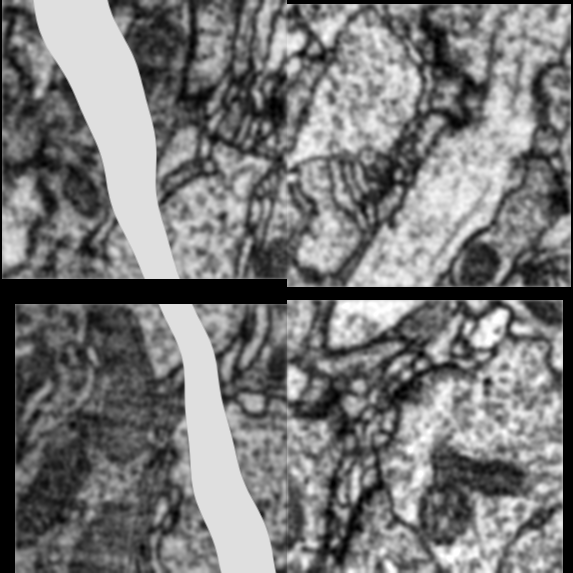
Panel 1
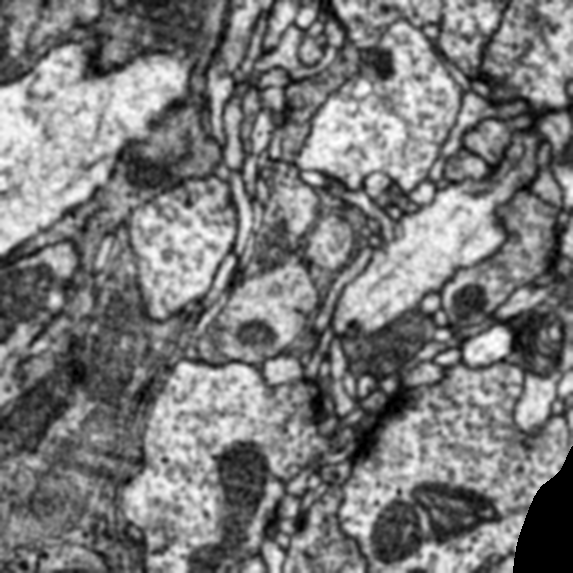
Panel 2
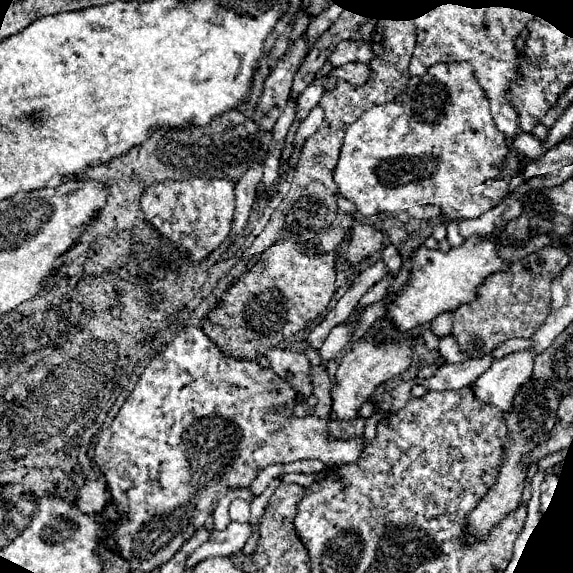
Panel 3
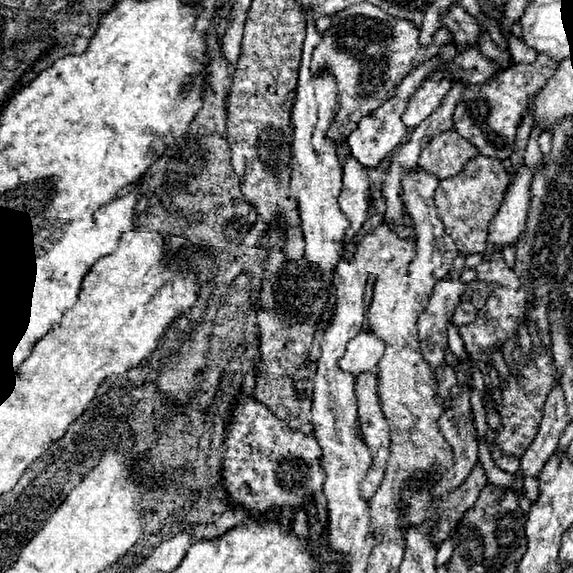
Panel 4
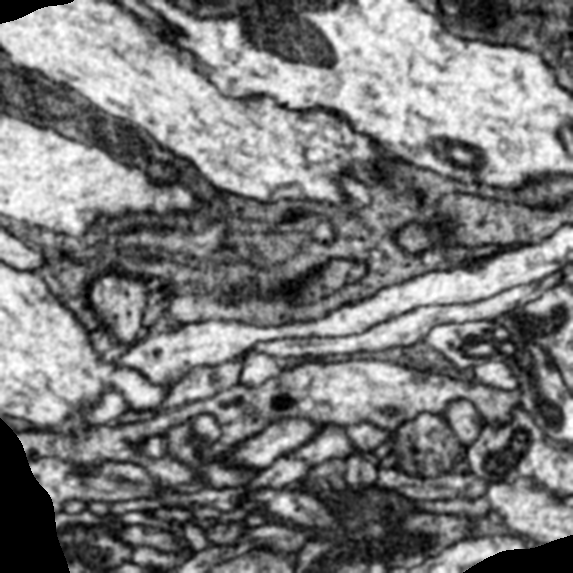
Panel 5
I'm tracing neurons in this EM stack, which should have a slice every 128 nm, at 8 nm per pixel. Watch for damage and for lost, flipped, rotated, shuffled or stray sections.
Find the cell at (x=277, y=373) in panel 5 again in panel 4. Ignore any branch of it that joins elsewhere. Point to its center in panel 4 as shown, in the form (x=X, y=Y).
(x=364, y=353)

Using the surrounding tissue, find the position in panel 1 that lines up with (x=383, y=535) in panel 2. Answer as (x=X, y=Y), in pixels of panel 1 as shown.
(x=434, y=520)

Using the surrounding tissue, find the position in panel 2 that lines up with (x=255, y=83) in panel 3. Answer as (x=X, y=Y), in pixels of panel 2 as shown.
(x=216, y=91)

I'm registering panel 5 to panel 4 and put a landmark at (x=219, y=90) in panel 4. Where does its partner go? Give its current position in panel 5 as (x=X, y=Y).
(x=463, y=183)

